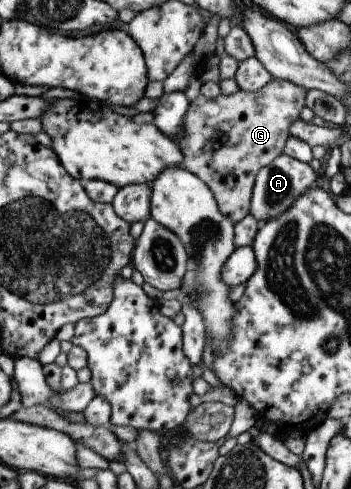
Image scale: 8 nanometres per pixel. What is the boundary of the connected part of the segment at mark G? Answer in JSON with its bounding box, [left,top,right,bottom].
[175,78,304,224]

